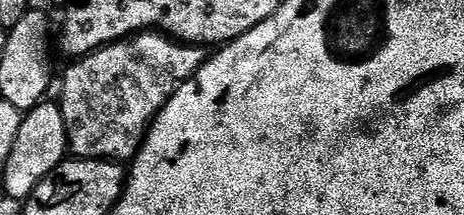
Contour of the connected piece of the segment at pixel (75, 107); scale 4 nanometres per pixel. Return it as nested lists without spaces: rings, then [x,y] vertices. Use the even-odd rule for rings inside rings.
[[[146,31],[74,60],[70,64],[73,66],[65,73],[65,86],[59,98],[63,123],[67,123],[69,153],[87,161],[132,162],[159,111],[169,102],[171,95],[175,95],[175,91],[179,91],[195,71],[199,71],[206,56],[202,46],[178,41],[160,31]]]

